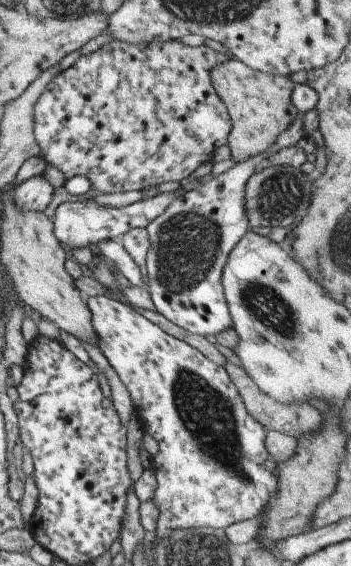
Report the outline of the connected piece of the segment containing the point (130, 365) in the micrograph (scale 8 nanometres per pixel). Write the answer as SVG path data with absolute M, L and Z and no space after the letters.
M90 296L84 299L90 313L92 313L92 327L94 327L96 335L98 335L98 345L103 353L103 356L108 360L108 363L114 368L122 383L127 387L134 413L142 420L143 428L146 434L151 435L156 439L159 445L158 455L153 457L151 469L154 471L157 479L157 487L152 497L151 502L158 507L160 515L156 521L156 535L158 541L166 539L172 531L176 529L196 529L199 527L211 527L214 529L225 529L232 524L241 521L250 521L254 517L262 514L262 509L268 505L268 501L276 495L278 491L278 466L277 461L268 453L264 437L266 437L266 429L254 419L253 415L246 409L244 401L238 389L224 366L212 363L210 359L206 359L200 351L194 349L191 345L168 335L162 331L160 327L148 321L144 315L140 315L135 309L129 308L128 305L122 305L119 301L108 296Z

